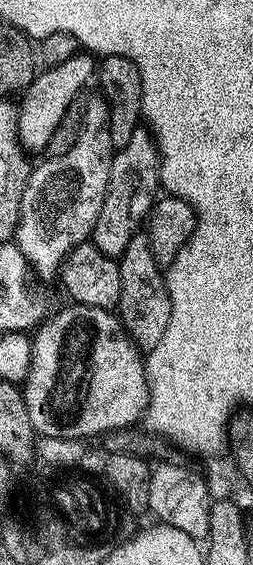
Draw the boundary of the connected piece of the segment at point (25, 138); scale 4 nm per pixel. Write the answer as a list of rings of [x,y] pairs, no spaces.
[[[87,51],[75,53],[66,63],[47,66],[43,71],[37,72],[27,89],[23,90],[18,101],[16,111],[16,134],[20,140],[21,149],[29,154],[47,150],[50,135],[58,131],[58,123],[73,108],[76,96],[88,85],[88,80],[95,78],[98,73],[98,61],[93,54]]]

